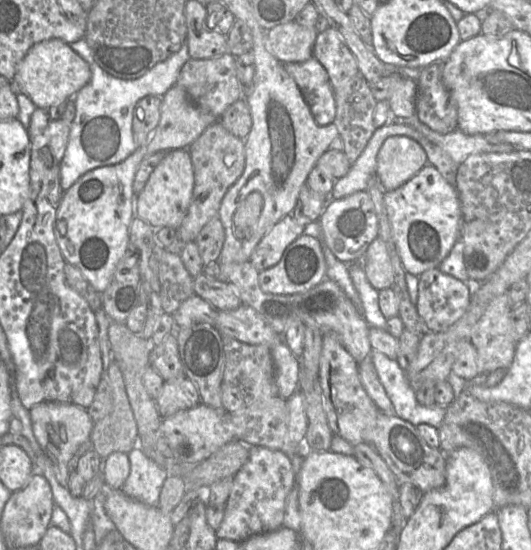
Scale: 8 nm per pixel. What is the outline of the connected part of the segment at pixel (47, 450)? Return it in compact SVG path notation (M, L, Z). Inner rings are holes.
M44 401L30 409L32 430L50 463L57 481L67 487L69 474L76 461L91 448L90 436L94 422L87 409L72 403Z

